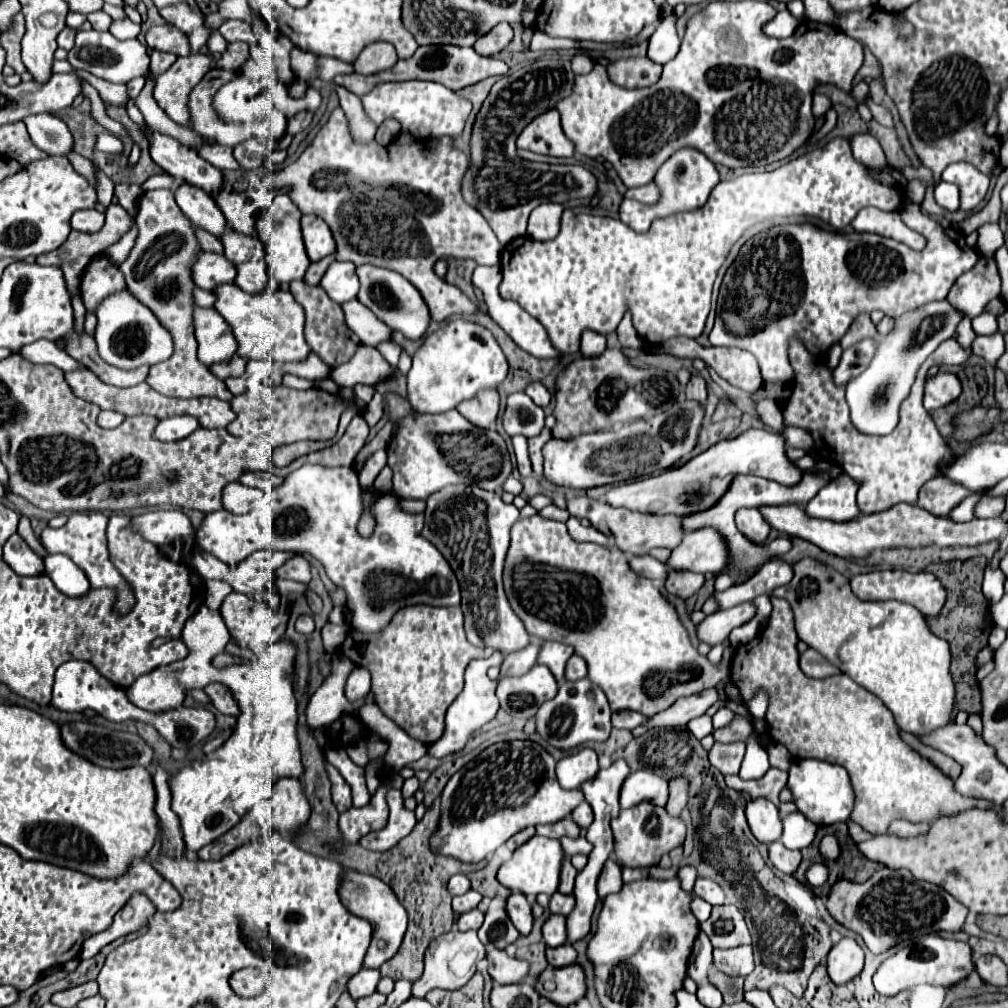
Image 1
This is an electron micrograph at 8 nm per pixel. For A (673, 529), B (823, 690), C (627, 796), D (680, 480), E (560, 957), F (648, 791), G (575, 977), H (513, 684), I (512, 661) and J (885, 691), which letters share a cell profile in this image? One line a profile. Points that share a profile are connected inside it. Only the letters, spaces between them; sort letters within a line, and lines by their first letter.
A
B
C F
D
E
G
H
I
J

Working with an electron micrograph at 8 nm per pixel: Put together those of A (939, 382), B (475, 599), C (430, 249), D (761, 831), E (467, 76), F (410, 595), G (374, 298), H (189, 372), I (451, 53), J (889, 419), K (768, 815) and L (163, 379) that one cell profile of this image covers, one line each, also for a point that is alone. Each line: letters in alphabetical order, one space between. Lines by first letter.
A
B
C
D K
E I
F
G
H L
J

